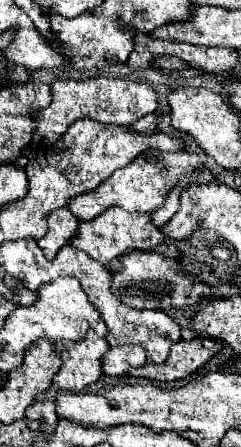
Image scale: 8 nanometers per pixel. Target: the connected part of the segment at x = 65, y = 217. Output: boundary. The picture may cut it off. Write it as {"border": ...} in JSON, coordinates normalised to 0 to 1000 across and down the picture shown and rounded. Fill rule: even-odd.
{"border":[[[282,463],[207,477],[199,521],[158,539],[191,579],[224,579],[224,570],[249,562],[249,553],[266,553],[290,539],[290,530],[315,521],[315,508],[324,508],[324,490],[307,490],[307,481],[290,477]]]}

